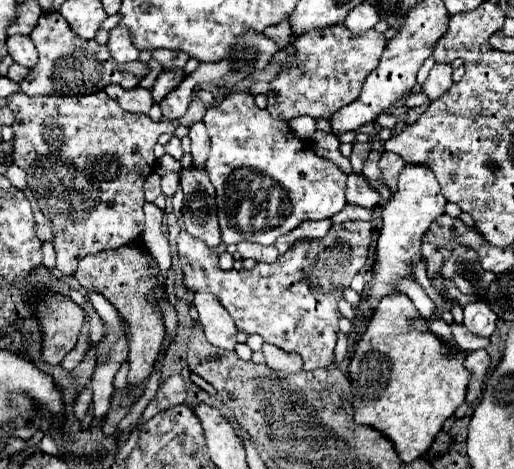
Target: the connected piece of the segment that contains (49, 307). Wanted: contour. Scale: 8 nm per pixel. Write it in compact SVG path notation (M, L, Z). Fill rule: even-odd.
M46 292L38 308L42 326L42 356L48 364L60 364L62 358L76 346L84 312L70 298Z

